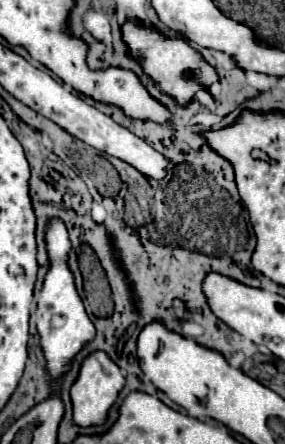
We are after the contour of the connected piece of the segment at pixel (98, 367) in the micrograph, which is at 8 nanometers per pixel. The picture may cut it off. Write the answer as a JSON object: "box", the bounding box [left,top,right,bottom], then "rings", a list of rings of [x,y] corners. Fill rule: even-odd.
{"box":[72,351,126,427],"rings":[[[102,351],[92,353],[80,369],[80,375],[76,379],[76,383],[72,385],[72,405],[74,405],[74,421],[80,427],[96,427],[96,425],[104,425],[108,419],[108,411],[110,407],[116,403],[122,387],[124,387],[126,379],[122,377],[118,365]]]}

